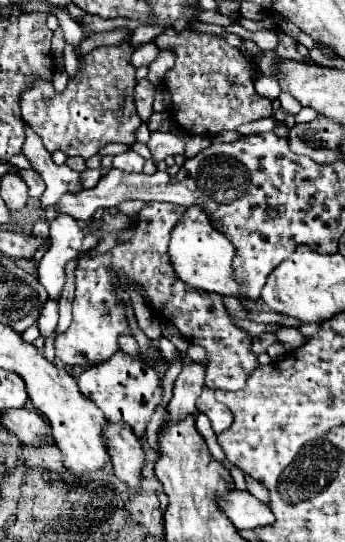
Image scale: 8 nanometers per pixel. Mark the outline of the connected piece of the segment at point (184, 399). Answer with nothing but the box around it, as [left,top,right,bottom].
[168,363,206,421]

